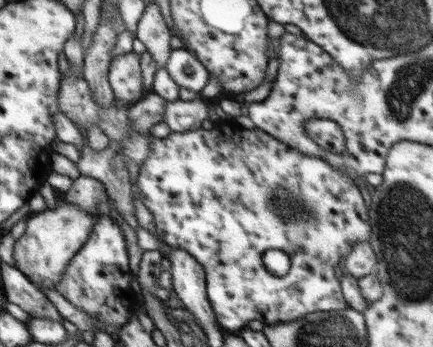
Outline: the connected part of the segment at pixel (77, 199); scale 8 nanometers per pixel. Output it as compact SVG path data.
M79 176L77 180L73 181L72 187L64 193L64 199L60 202L73 203L84 208L85 211L92 212L94 216L100 217L96 210L98 209L98 203L109 201L109 197L102 185L98 179Z

